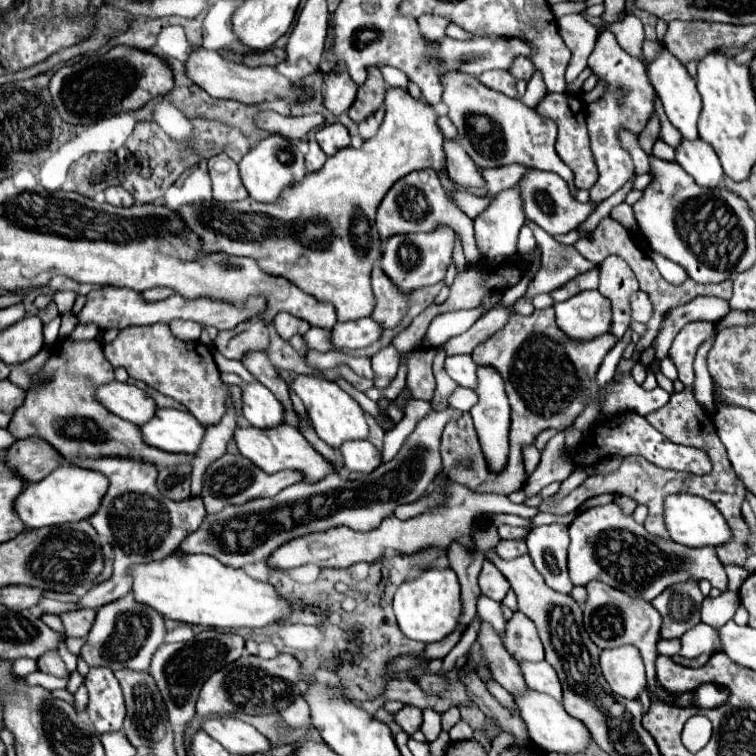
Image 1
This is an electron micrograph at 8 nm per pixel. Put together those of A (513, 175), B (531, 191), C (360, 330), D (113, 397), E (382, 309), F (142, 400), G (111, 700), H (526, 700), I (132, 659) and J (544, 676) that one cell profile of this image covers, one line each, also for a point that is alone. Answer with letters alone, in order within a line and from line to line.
A
B
C
D F
E
G
H
I
J

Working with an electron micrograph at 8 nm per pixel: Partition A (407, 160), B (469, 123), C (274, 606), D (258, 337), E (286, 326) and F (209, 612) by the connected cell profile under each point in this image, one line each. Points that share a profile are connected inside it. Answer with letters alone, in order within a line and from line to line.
A
B
C F
D
E

